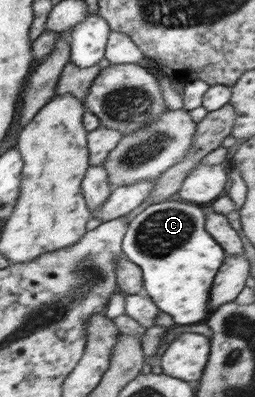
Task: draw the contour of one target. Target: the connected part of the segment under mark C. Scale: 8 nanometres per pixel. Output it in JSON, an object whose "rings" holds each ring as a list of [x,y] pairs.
{"rings":[[[176,197],[165,199],[164,202],[147,206],[135,215],[127,224],[125,236],[122,238],[122,256],[137,266],[142,273],[143,294],[145,294],[163,313],[172,317],[176,326],[199,323],[207,312],[207,293],[209,285],[214,285],[217,269],[223,262],[222,246],[210,235],[205,226],[206,217],[203,217],[201,205],[189,205],[189,202],[179,201]]]}

